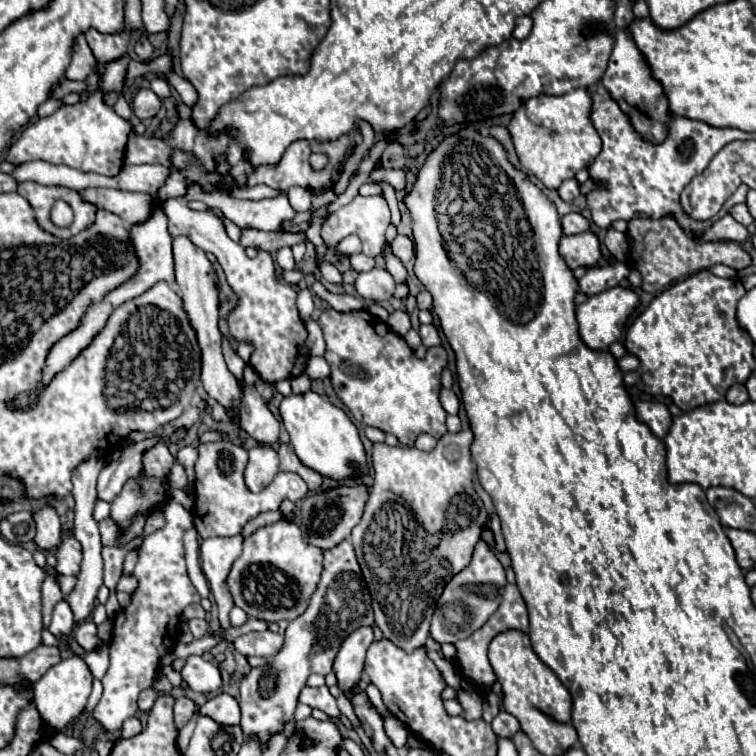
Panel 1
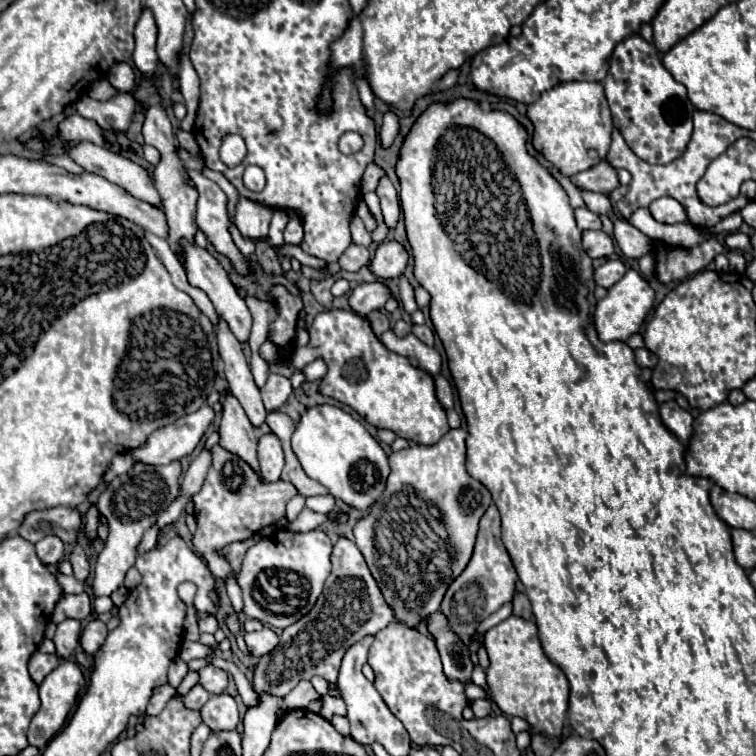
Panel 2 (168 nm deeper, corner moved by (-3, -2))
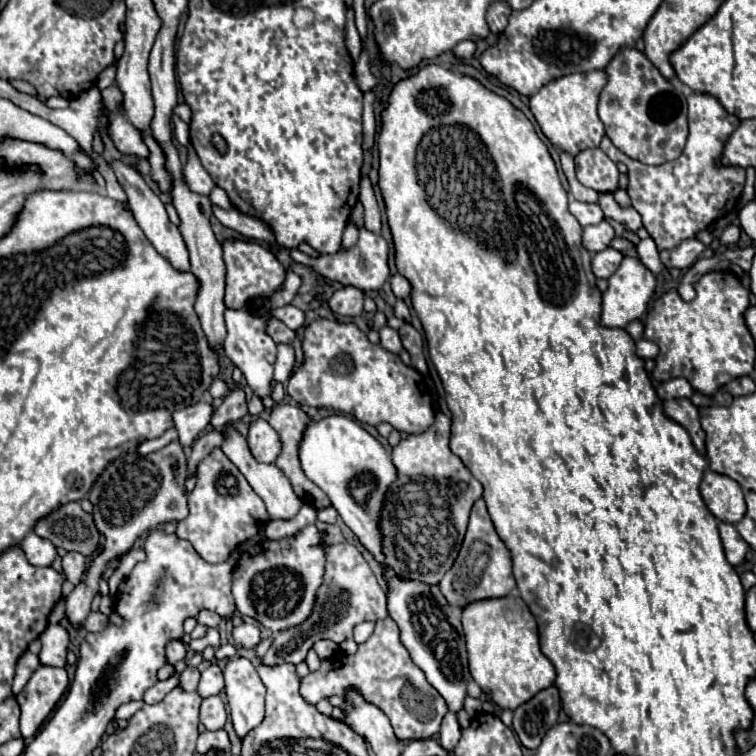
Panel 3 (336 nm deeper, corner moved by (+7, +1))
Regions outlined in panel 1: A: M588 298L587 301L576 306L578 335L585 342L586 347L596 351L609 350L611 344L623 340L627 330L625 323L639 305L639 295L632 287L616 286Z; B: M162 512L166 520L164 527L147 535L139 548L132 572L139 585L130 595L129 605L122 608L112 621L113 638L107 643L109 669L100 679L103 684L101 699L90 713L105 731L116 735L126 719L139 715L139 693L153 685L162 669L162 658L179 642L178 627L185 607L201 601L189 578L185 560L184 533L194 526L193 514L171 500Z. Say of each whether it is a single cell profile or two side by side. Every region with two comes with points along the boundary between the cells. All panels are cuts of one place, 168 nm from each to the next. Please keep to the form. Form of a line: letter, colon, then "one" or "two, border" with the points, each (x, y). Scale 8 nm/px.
A: one
B: one

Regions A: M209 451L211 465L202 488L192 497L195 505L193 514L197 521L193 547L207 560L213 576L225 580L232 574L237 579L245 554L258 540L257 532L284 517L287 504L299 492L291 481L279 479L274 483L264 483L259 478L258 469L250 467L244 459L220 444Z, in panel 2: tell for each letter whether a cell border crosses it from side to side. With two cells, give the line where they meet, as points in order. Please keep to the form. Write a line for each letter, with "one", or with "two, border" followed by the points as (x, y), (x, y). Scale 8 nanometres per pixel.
A: two, border (255, 535), (229, 542), (217, 551), (228, 564), (231, 573)

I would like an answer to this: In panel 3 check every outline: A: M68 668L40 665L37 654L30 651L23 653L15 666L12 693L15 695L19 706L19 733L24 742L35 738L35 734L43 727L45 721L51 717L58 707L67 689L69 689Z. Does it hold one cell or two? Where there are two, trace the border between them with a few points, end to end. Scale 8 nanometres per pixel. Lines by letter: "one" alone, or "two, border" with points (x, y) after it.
A: two, border (40, 665), (27, 680), (16, 695)

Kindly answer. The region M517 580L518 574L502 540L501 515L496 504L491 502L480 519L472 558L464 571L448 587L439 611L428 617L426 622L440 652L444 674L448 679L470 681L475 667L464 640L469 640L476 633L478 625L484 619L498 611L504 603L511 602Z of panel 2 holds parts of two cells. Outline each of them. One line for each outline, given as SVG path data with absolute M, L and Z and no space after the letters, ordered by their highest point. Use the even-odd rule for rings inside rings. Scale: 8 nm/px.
M491 502L480 519L472 558L464 571L452 581L441 601L439 611L446 617L448 628L458 638L469 640L484 619L498 611L504 603L511 602L517 580L518 574L502 540L501 515L496 504Z
M440 611L428 617L427 627L440 652L444 674L448 679L466 681L471 679L473 662L470 651L464 639L458 638L450 628Z

